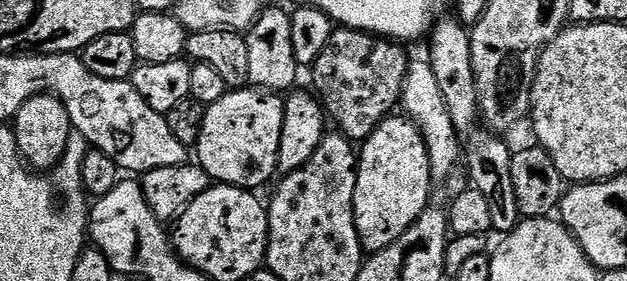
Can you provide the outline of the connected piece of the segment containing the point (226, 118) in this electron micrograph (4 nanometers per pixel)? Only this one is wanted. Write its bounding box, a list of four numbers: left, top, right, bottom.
[195,88,285,191]

